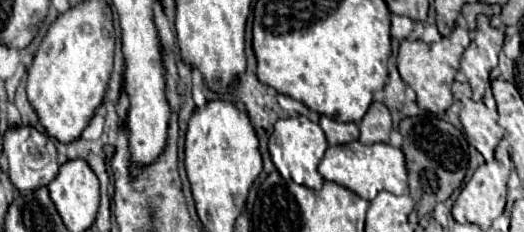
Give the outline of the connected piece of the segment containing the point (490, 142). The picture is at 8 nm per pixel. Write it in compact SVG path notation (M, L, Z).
M455 81L453 93L455 93L455 101L461 103L459 117L463 121L465 137L467 137L469 145L473 145L485 157L485 161L491 161L493 151L505 133L497 124L497 111L487 108L481 101L473 101L467 83Z

